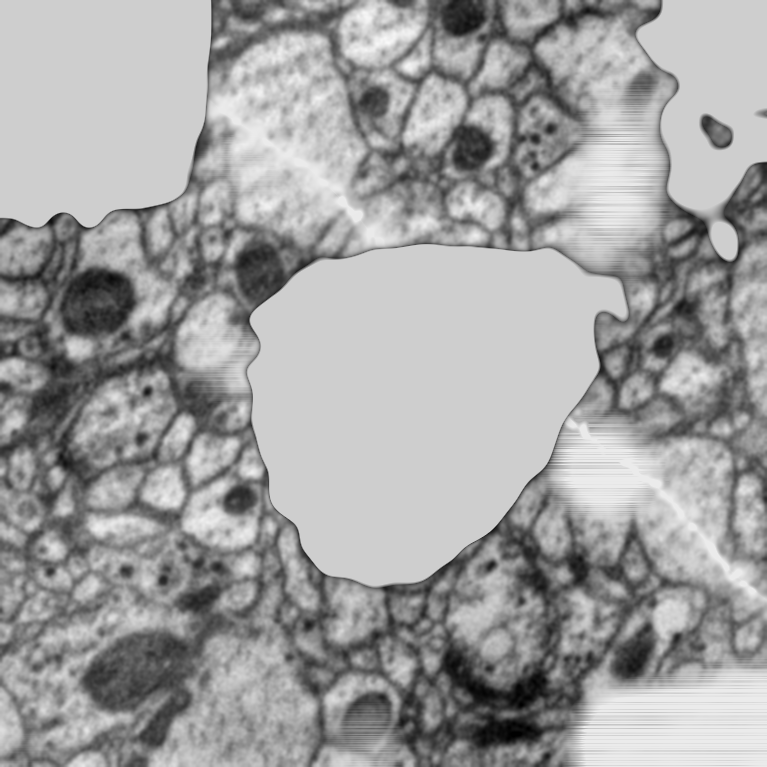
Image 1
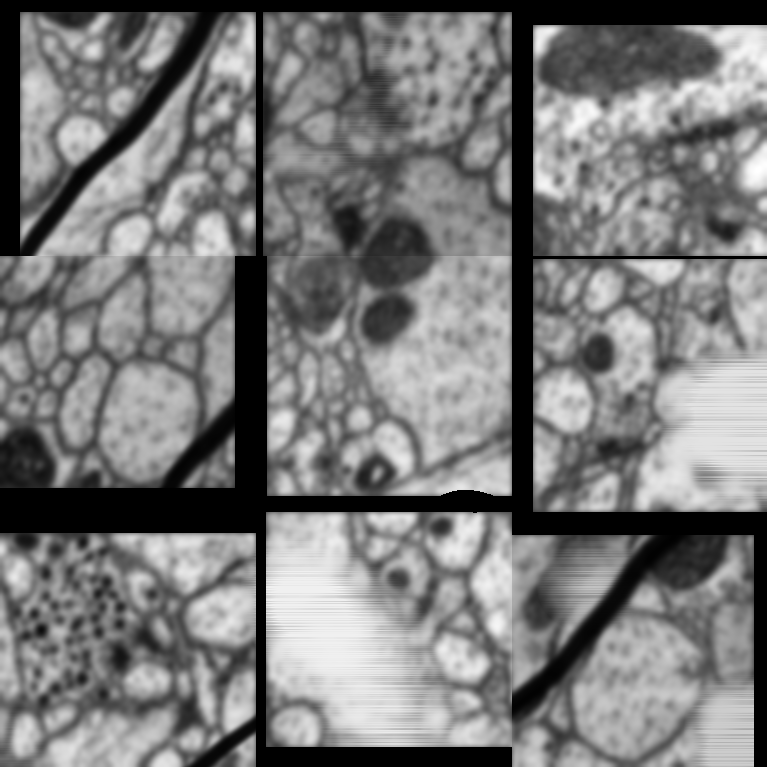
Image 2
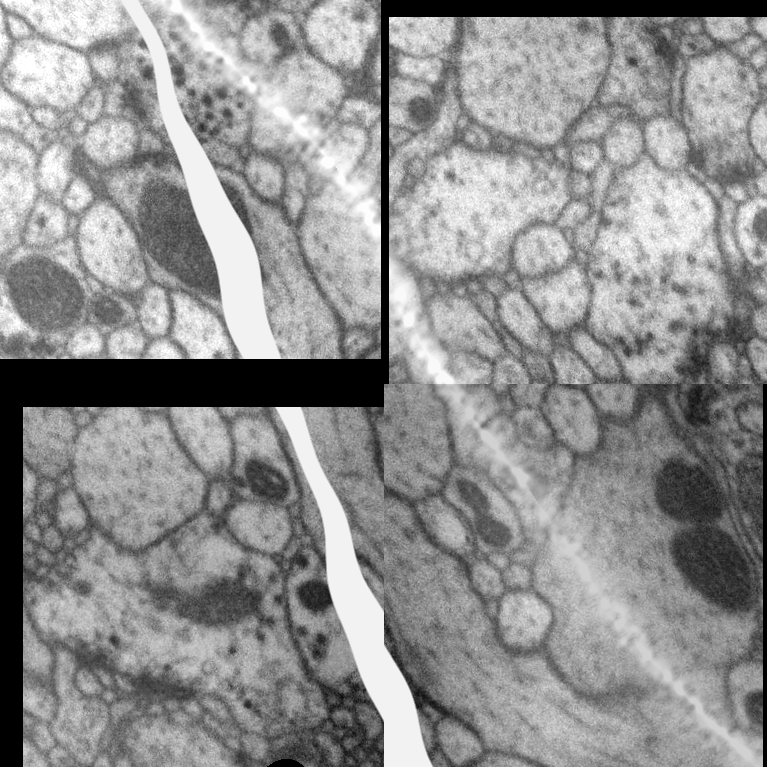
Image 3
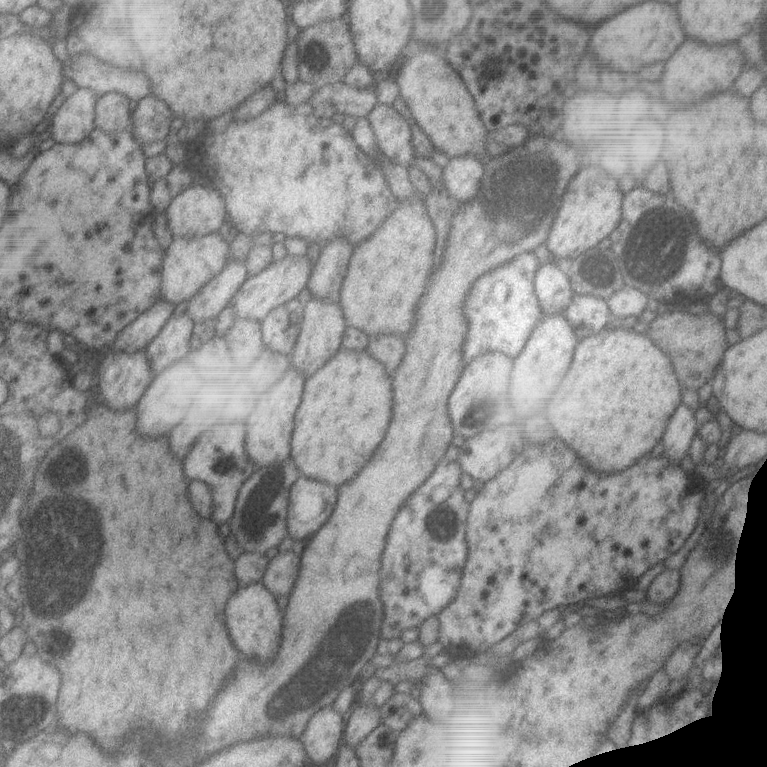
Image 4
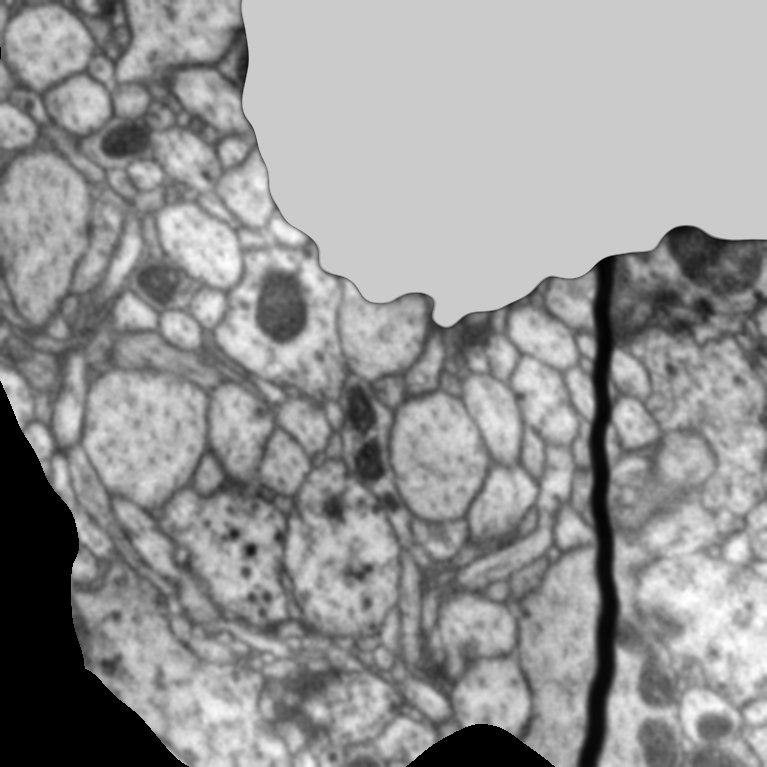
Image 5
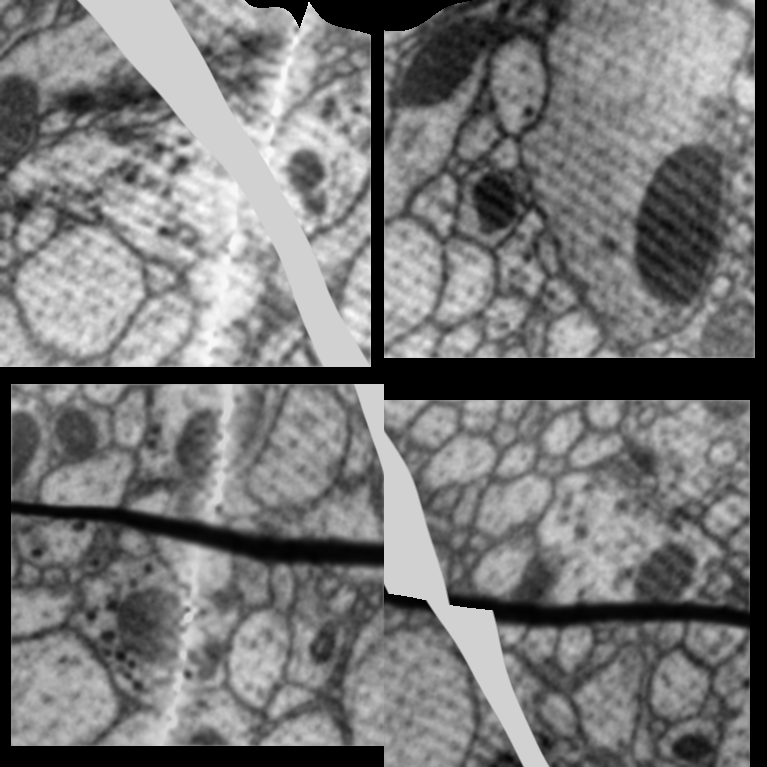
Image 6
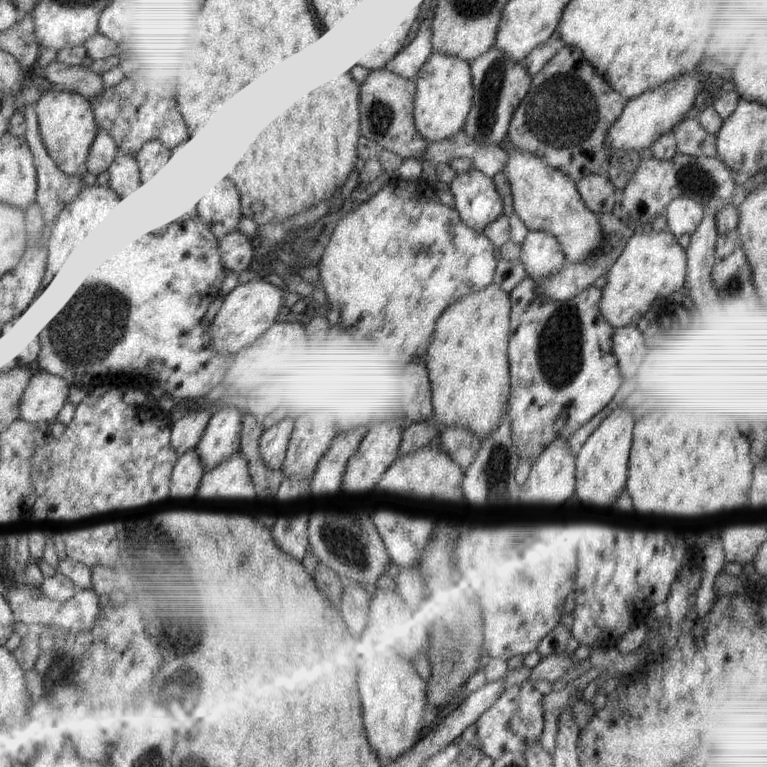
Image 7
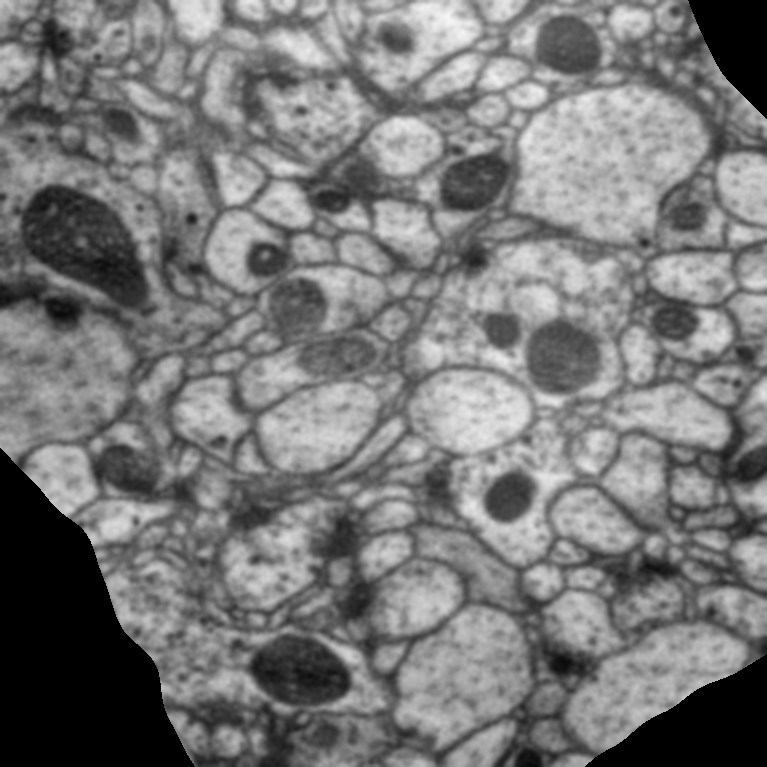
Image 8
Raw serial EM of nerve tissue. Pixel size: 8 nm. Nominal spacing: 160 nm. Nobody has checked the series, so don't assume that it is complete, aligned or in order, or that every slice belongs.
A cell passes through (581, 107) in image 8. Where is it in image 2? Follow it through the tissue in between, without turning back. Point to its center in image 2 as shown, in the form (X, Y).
(278, 526)

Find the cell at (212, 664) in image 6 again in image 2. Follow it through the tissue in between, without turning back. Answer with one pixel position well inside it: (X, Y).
(16, 571)

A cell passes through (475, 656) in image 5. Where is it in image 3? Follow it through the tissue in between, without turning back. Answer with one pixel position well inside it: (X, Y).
(486, 579)

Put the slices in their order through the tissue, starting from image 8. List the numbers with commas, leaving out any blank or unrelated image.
8, 1, 5, 7, 6, 4, 3, 2

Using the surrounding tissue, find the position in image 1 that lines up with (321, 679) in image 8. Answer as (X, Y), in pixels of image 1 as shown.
(638, 655)

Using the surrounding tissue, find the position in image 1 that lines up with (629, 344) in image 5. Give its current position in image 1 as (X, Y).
(176, 399)

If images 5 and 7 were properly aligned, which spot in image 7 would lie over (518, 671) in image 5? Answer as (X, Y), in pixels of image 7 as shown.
(374, 702)

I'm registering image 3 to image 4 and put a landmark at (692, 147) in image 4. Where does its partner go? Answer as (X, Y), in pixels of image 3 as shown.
(4, 200)

